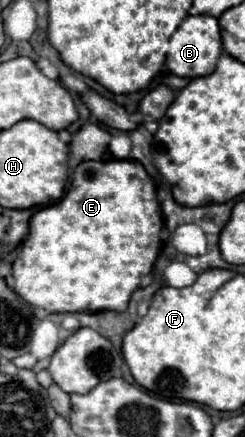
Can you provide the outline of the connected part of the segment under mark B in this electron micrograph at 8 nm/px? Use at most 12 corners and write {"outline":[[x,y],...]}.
{"outline":[[187,16],[169,40],[175,76],[209,76],[223,40],[217,18]]}

